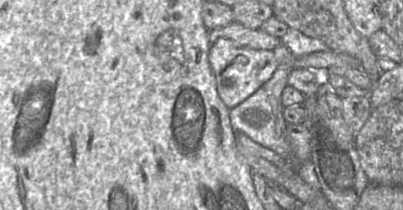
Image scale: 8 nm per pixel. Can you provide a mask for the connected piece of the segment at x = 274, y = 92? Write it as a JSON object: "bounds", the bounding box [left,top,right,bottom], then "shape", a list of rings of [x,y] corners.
{"bounds":[229,62,294,156],"shape":[[[285,62],[280,64],[269,80],[255,93],[229,111],[231,126],[236,133],[245,134],[253,141],[272,149],[281,156],[288,156],[290,152],[286,135],[287,122],[283,116],[284,106],[281,102],[281,94],[288,85],[287,80],[292,69],[294,68],[291,68]]]}

